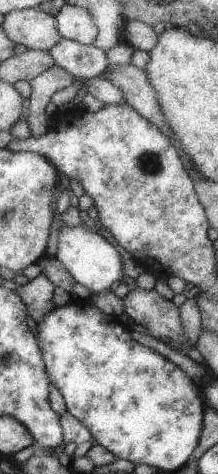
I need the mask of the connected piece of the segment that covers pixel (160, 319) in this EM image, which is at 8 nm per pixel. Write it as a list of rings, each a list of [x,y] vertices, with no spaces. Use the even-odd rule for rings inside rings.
[[[137,286],[128,292],[123,302],[124,318],[143,325],[155,338],[167,345],[178,342],[186,347],[195,347],[185,339],[180,308],[155,289],[145,290]]]

